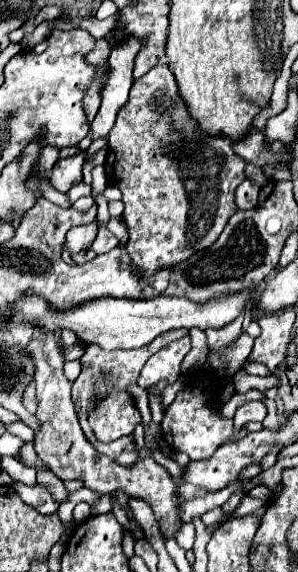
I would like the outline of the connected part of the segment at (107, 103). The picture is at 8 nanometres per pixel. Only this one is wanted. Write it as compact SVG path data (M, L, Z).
M129 35L117 47L111 49L109 81L107 81L105 91L103 91L101 107L99 107L99 111L91 123L91 139L93 141L99 137L105 137L109 133L109 129L113 127L117 109L121 109L121 105L127 101L129 89L133 83L135 57L143 45L145 45L145 39Z

